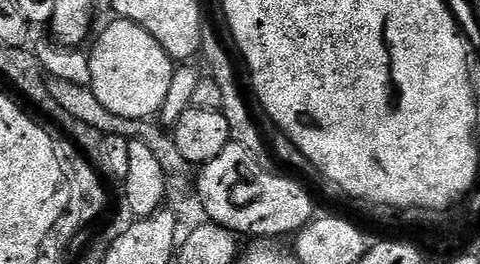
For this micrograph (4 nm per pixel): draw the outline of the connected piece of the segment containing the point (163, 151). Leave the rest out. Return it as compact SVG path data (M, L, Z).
M58 78L50 82L50 95L60 108L64 108L64 112L68 116L76 116L76 120L84 120L84 124L89 124L91 128L100 128L100 132L108 132L127 140L148 144L148 148L155 154L156 160L160 160L160 168L164 168L167 191L173 195L174 193L183 194L184 200L188 204L198 202L198 192L197 189L194 189L196 184L195 167L191 166L188 160L184 160L183 154L176 149L173 137L157 121L125 119L124 116L114 115L108 108L104 108L104 104L100 104L90 86L72 84Z

